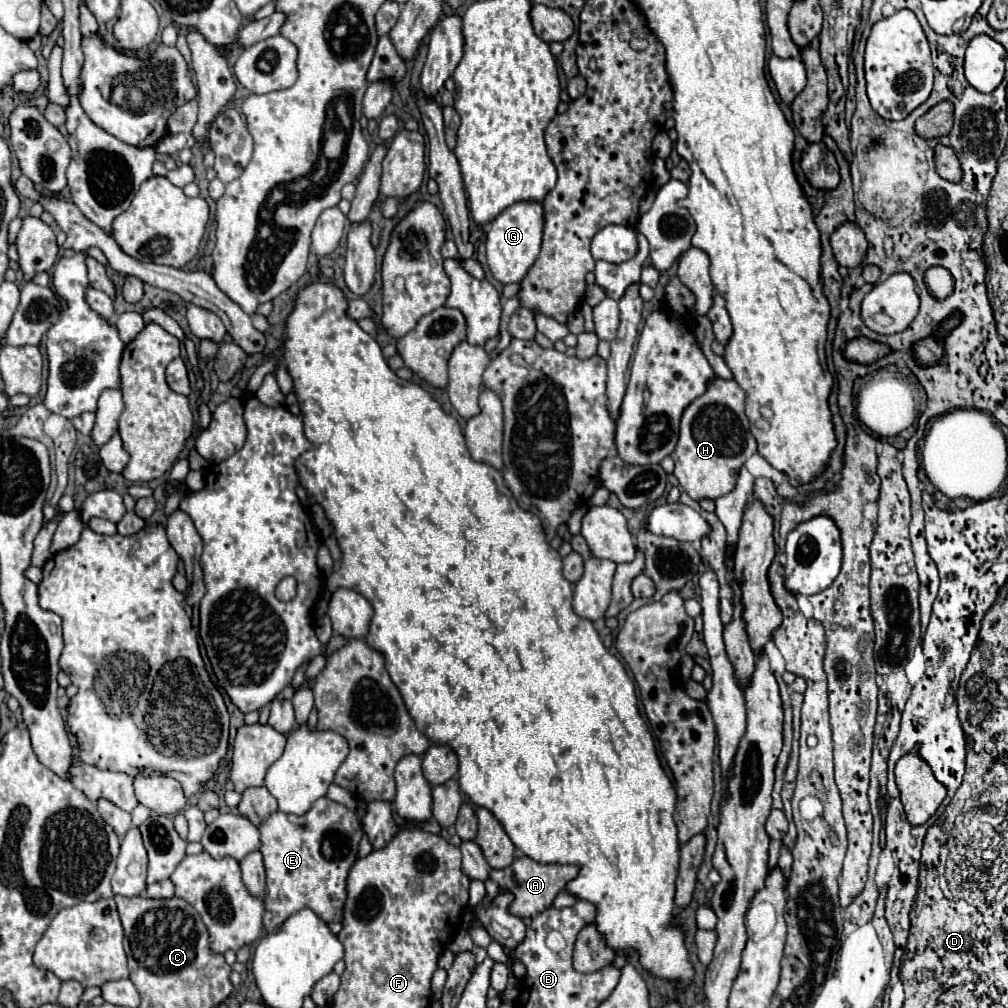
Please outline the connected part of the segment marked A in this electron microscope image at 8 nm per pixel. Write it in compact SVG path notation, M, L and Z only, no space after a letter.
M520 856L510 866L500 868L500 870L492 870L490 878L498 882L500 890L510 890L516 896L516 900L510 906L512 914L516 914L520 918L532 918L532 916L536 916L552 906L554 898L566 888L566 884L578 876L578 870L580 868L576 864L566 864L566 866L562 866L562 864L538 864L528 856Z

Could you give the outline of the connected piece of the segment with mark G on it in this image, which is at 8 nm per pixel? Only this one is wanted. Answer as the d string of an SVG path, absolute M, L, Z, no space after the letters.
M536 200L514 202L492 220L486 232L486 258L496 280L508 284L508 282L520 282L526 276L528 268L538 258L542 228L544 228L544 208Z

